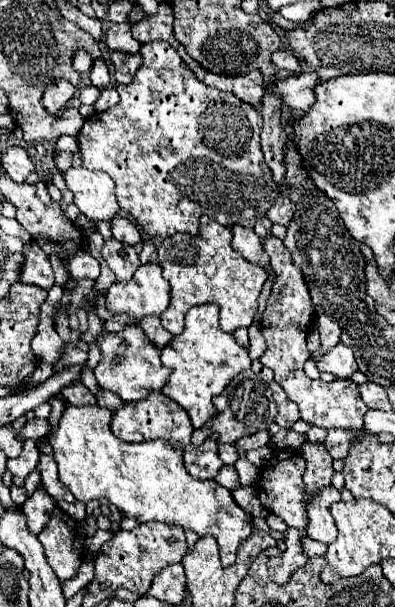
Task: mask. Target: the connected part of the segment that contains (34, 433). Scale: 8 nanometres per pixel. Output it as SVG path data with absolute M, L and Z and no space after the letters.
M29 419L27 423L25 423L25 427L19 431L19 435L23 437L23 439L33 439L33 441L39 441L39 439L43 439L47 433L51 431L51 425L49 425L49 421L47 419Z

